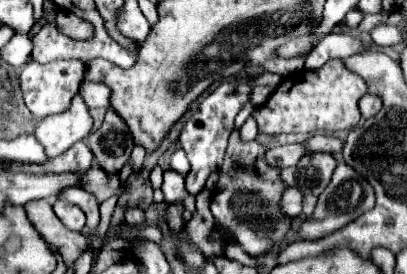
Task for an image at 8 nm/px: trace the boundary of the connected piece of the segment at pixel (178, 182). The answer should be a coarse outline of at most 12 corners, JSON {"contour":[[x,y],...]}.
{"contour":[[164,172],[162,192],[168,204],[180,200],[195,212],[195,197],[184,192],[184,176]]}

